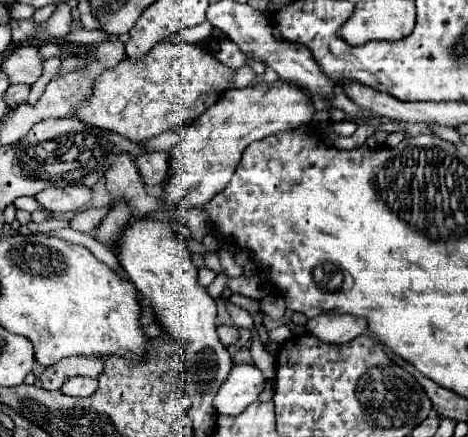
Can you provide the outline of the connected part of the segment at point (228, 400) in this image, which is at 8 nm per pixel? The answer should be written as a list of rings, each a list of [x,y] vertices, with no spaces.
[[[235,365],[215,395],[215,409],[225,415],[239,415],[265,389],[267,379],[255,365]]]

